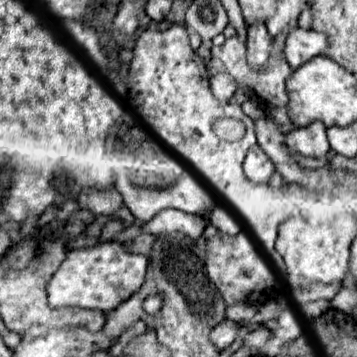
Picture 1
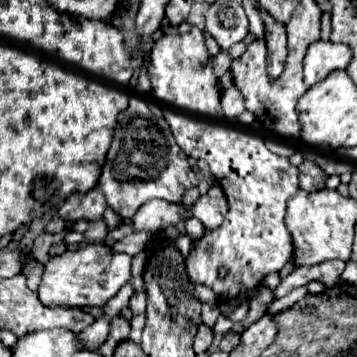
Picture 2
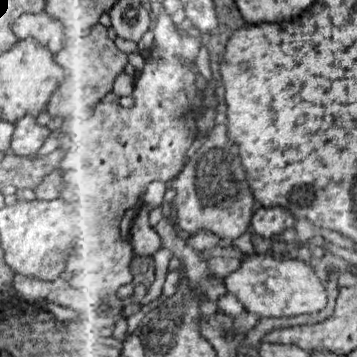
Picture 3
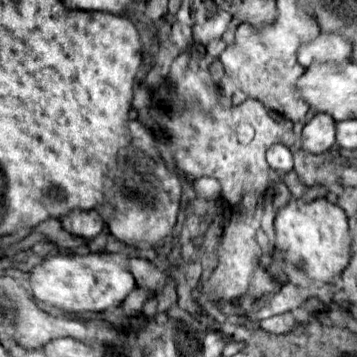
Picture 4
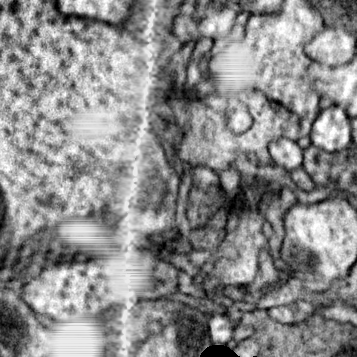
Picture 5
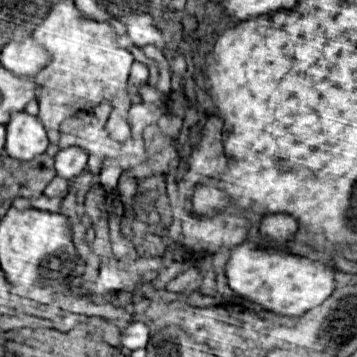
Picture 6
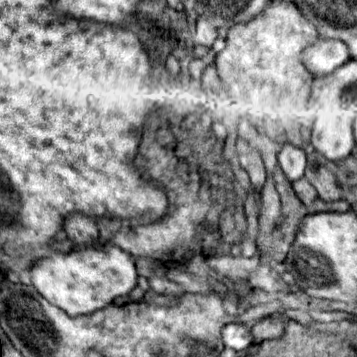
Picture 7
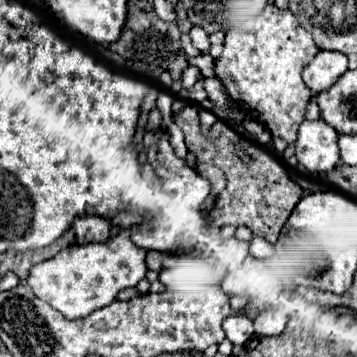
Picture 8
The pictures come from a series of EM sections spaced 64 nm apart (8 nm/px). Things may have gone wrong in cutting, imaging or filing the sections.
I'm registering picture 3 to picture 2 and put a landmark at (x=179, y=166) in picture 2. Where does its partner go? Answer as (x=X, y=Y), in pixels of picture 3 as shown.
(x=181, y=193)

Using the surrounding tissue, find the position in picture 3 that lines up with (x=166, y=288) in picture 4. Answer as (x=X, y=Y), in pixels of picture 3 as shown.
(x=188, y=288)

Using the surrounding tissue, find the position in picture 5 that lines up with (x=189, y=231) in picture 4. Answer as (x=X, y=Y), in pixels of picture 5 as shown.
(x=189, y=223)

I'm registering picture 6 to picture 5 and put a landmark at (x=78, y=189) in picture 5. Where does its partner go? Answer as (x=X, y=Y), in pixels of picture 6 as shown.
(x=277, y=182)

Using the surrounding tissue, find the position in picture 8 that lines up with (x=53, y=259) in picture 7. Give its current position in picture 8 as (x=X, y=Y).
(x=56, y=259)

